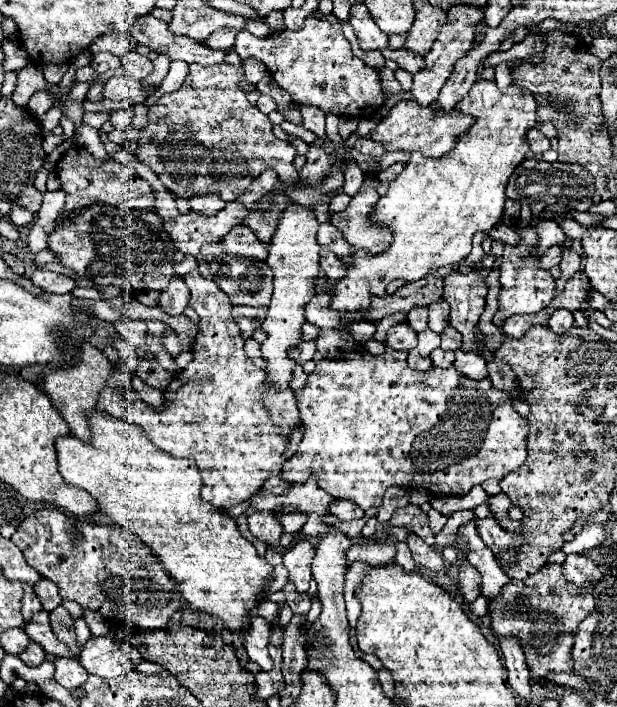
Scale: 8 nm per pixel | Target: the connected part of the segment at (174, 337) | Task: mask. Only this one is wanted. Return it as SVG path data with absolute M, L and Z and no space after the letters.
M166 328L166 332L164 332L164 346L166 346L166 350L168 350L172 356L178 356L178 354L182 352L180 338L178 338L178 334L176 334L172 328Z

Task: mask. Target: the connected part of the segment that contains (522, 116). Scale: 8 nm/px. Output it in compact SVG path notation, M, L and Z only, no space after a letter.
M478 80L470 92L456 104L456 110L462 114L474 116L472 126L458 138L456 148L444 154L438 160L430 160L418 152L410 154L410 162L404 170L396 176L390 184L388 194L380 198L372 220L384 224L392 230L394 242L390 248L380 256L368 256L366 252L356 252L352 266L346 266L346 278L334 282L332 294L332 308L342 312L364 310L370 306L370 294L386 296L386 284L392 280L406 280L416 282L432 272L432 268L440 268L446 264L456 264L470 254L472 236L476 232L488 232L494 228L504 212L506 202L506 182L514 168L526 160L528 156L528 142L526 132L536 126L536 100L530 92L524 92L516 86L508 86L500 90L494 80Z

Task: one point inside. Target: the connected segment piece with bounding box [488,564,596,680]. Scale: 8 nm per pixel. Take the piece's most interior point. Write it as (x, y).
(543, 611)

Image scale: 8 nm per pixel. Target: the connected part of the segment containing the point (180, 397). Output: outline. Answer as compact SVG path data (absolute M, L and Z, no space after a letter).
M198 272L186 274L184 282L190 288L189 306L192 306L200 318L200 330L198 336L192 344L192 354L194 360L180 372L176 374L174 384L164 392L166 398L166 408L162 412L154 410L148 406L142 398L136 396L132 386L128 384L126 388L132 392L130 396L130 406L128 406L128 420L134 422L136 426L144 428L150 436L150 440L162 448L164 452L172 456L186 456L194 458L200 470L202 478L202 492L200 498L204 502L210 502L216 508L230 508L234 504L240 504L248 500L254 492L262 488L262 484L270 478L280 474L282 464L286 460L286 440L294 432L294 428L302 430L302 420L300 420L300 410L294 392L288 388L284 392L270 392L272 388L266 386L264 382L264 370L256 368L252 360L244 352L244 338L242 330L234 322L230 310L232 304L228 296L216 286L212 280L204 280Z

